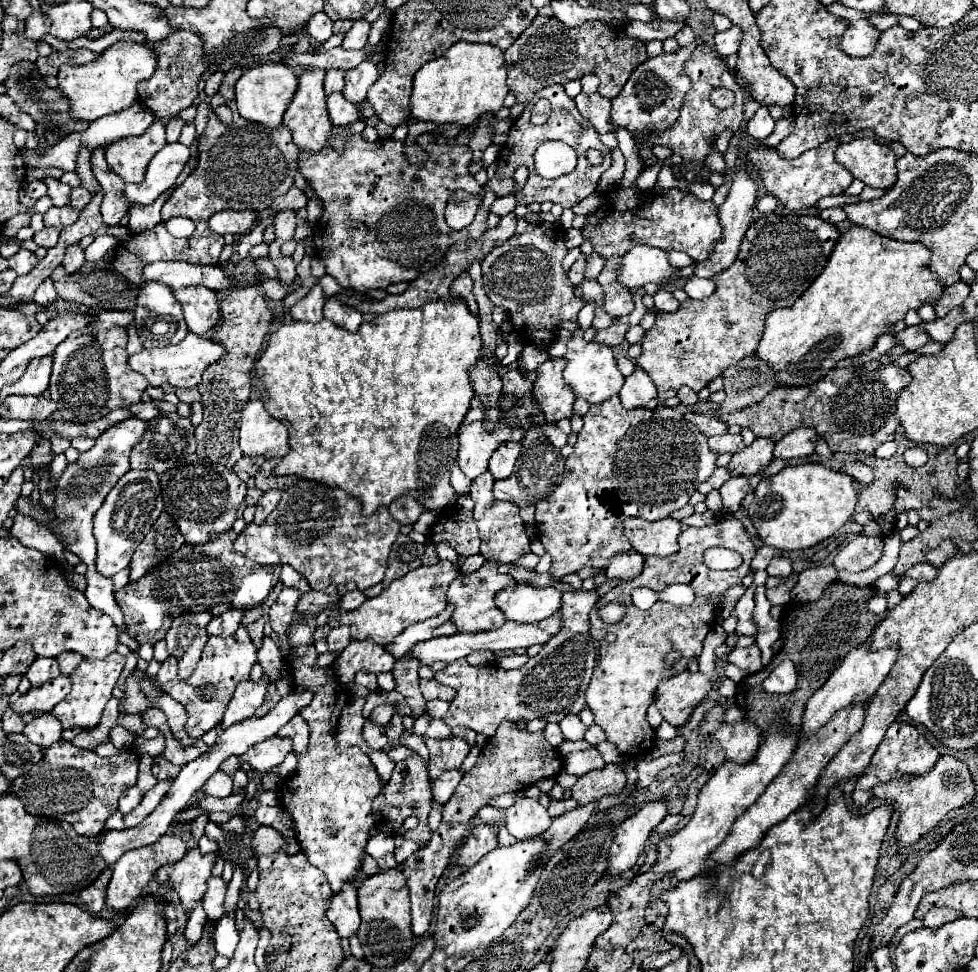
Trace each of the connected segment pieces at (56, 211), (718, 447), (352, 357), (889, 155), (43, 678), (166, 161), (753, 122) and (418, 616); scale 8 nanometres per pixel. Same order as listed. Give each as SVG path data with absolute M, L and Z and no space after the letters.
M64 205L64 207L50 207L46 213L44 213L44 225L46 227L56 227L56 229L64 229L72 223L76 223L80 211L72 209L70 205Z
M732 433L710 437L708 439L708 445L716 453L736 453L736 451L742 451L746 447L744 441L742 441L742 437L740 435L732 435Z
M454 299L452 303L444 301L432 301L426 303L422 309L400 309L400 311L390 311L384 315L374 317L370 323L362 323L356 333L350 333L346 329L340 329L328 319L322 319L320 323L284 323L276 333L272 333L266 351L262 357L256 361L254 369L254 383L256 389L262 395L262 403L266 411L280 419L286 429L288 429L288 443L290 443L290 453L280 461L280 465L274 469L274 475L296 475L300 479L308 481L320 481L328 487L340 487L344 489L350 497L360 499L364 515L374 515L380 505L388 507L394 499L402 495L412 495L426 511L442 511L448 505L454 505L458 499L458 493L450 485L450 469L456 463L458 455L458 427L462 425L470 401L474 397L474 389L470 383L470 369L476 363L476 359L482 353L482 339L478 333L478 317L472 315L466 307L464 301Z
M870 137L854 139L836 149L836 161L868 187L890 189L896 183L896 155Z
M38 657L32 667L26 673L26 679L32 683L32 687L40 687L48 681L52 681L52 677L60 675L58 669L58 661L56 659L46 659L46 657Z
M168 143L166 147L162 147L156 153L156 157L150 161L144 183L126 185L124 193L128 195L128 203L150 205L158 195L162 195L166 189L174 185L188 157L190 157L190 149L182 143Z
M760 107L752 119L746 123L746 131L754 139L766 139L774 131L774 119L768 113L768 107Z
M440 561L430 567L420 567L398 581L392 581L388 589L384 589L378 597L366 599L360 609L340 611L340 625L348 625L352 631L352 639L366 641L372 639L378 645L388 645L400 635L408 625L424 621L428 617L436 617L446 609L446 591L448 585L458 577L458 571L448 561Z

